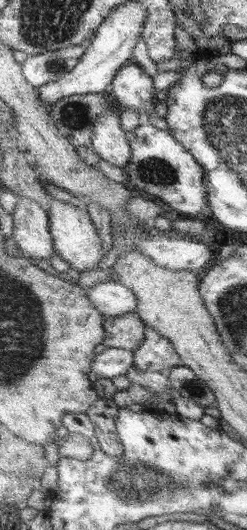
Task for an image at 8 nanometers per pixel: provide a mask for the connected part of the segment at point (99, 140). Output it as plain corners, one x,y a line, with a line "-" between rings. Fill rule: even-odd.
120,108
108,110
98,116
98,123
93,131
94,150
103,160
122,169
132,158
132,150
127,133
120,124

